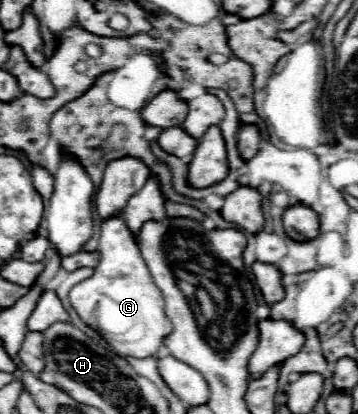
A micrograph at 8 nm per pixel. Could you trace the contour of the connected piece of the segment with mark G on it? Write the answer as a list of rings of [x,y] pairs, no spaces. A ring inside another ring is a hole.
[[[123,215],[101,221],[99,251],[101,261],[97,263],[93,277],[81,281],[71,289],[71,305],[87,325],[91,325],[105,337],[115,353],[125,357],[157,355],[163,337],[171,333],[171,323],[163,311],[161,291],[155,287],[149,275],[149,269],[139,253],[135,235],[125,225]]]

